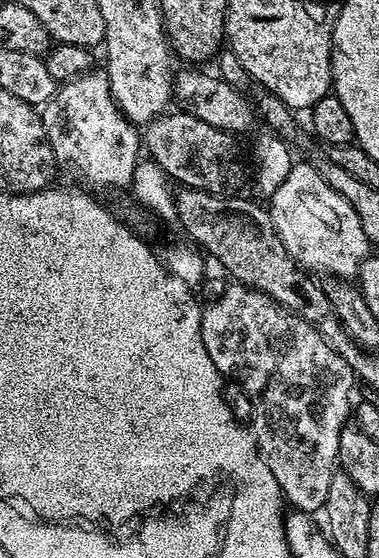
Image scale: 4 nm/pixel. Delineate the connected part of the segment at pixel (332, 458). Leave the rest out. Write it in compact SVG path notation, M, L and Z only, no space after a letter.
M235 282L229 283L229 288L217 298L213 304L204 304L200 313L200 329L202 330L202 342L206 346L206 354L210 354L210 359L214 366L218 366L221 376L227 378L231 383L240 384L242 390L252 403L252 418L250 421L250 431L256 438L256 445L260 451L260 456L264 464L270 468L274 478L278 482L280 491L287 503L295 511L316 514L323 509L326 502L326 490L330 490L330 478L332 473L338 468L338 438L342 434L345 424L350 420L350 406L348 410L348 399L352 396L352 380L354 373L352 368L342 357L340 357L333 348L318 334L318 330L313 324L306 322L301 316L296 316L282 305L276 304L266 294L258 290L248 288L244 284Z

